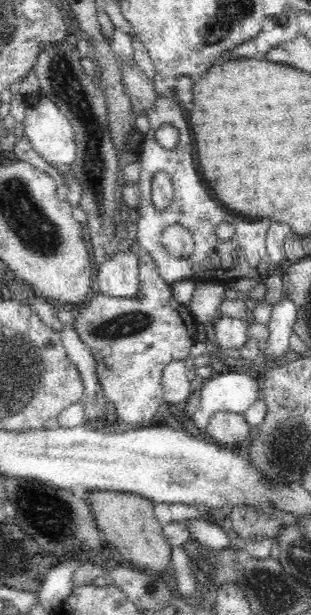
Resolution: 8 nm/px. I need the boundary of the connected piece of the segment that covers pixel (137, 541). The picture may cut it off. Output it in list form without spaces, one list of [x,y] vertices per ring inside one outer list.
[[[119,492],[86,493],[85,498],[91,505],[97,527],[104,534],[104,541],[116,546],[125,564],[134,562],[134,567],[148,571],[166,570],[170,562],[170,544],[167,543],[160,522],[150,522],[154,515],[152,501]]]

